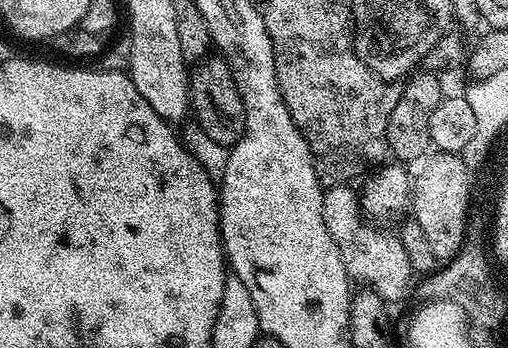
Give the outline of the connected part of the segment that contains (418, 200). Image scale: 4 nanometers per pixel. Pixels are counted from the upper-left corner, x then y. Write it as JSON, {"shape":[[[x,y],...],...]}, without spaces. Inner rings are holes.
{"shape":[[[457,153],[434,154],[435,158],[413,177],[413,221],[420,225],[426,242],[439,263],[450,263],[461,251],[469,228],[472,170]]]}

